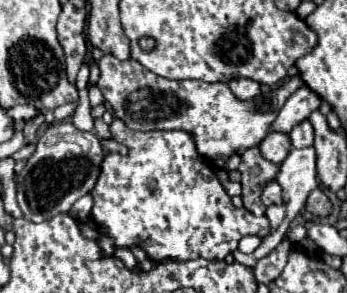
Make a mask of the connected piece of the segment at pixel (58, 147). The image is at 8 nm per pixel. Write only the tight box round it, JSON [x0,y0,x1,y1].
[17,121,105,223]

